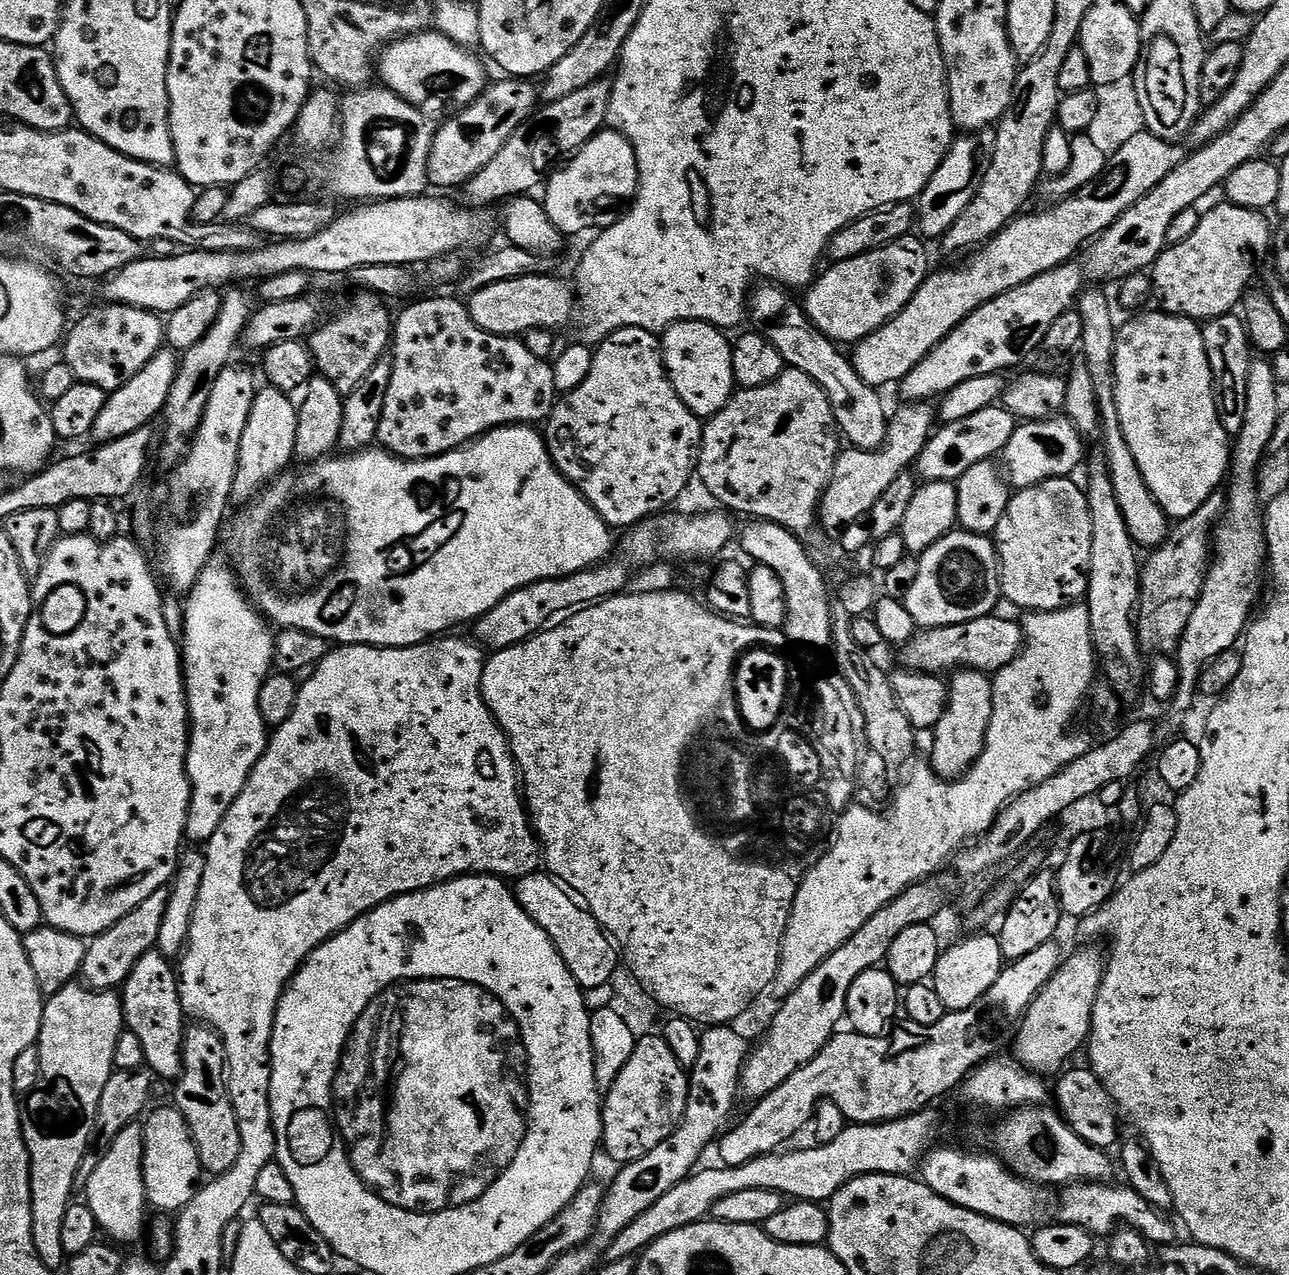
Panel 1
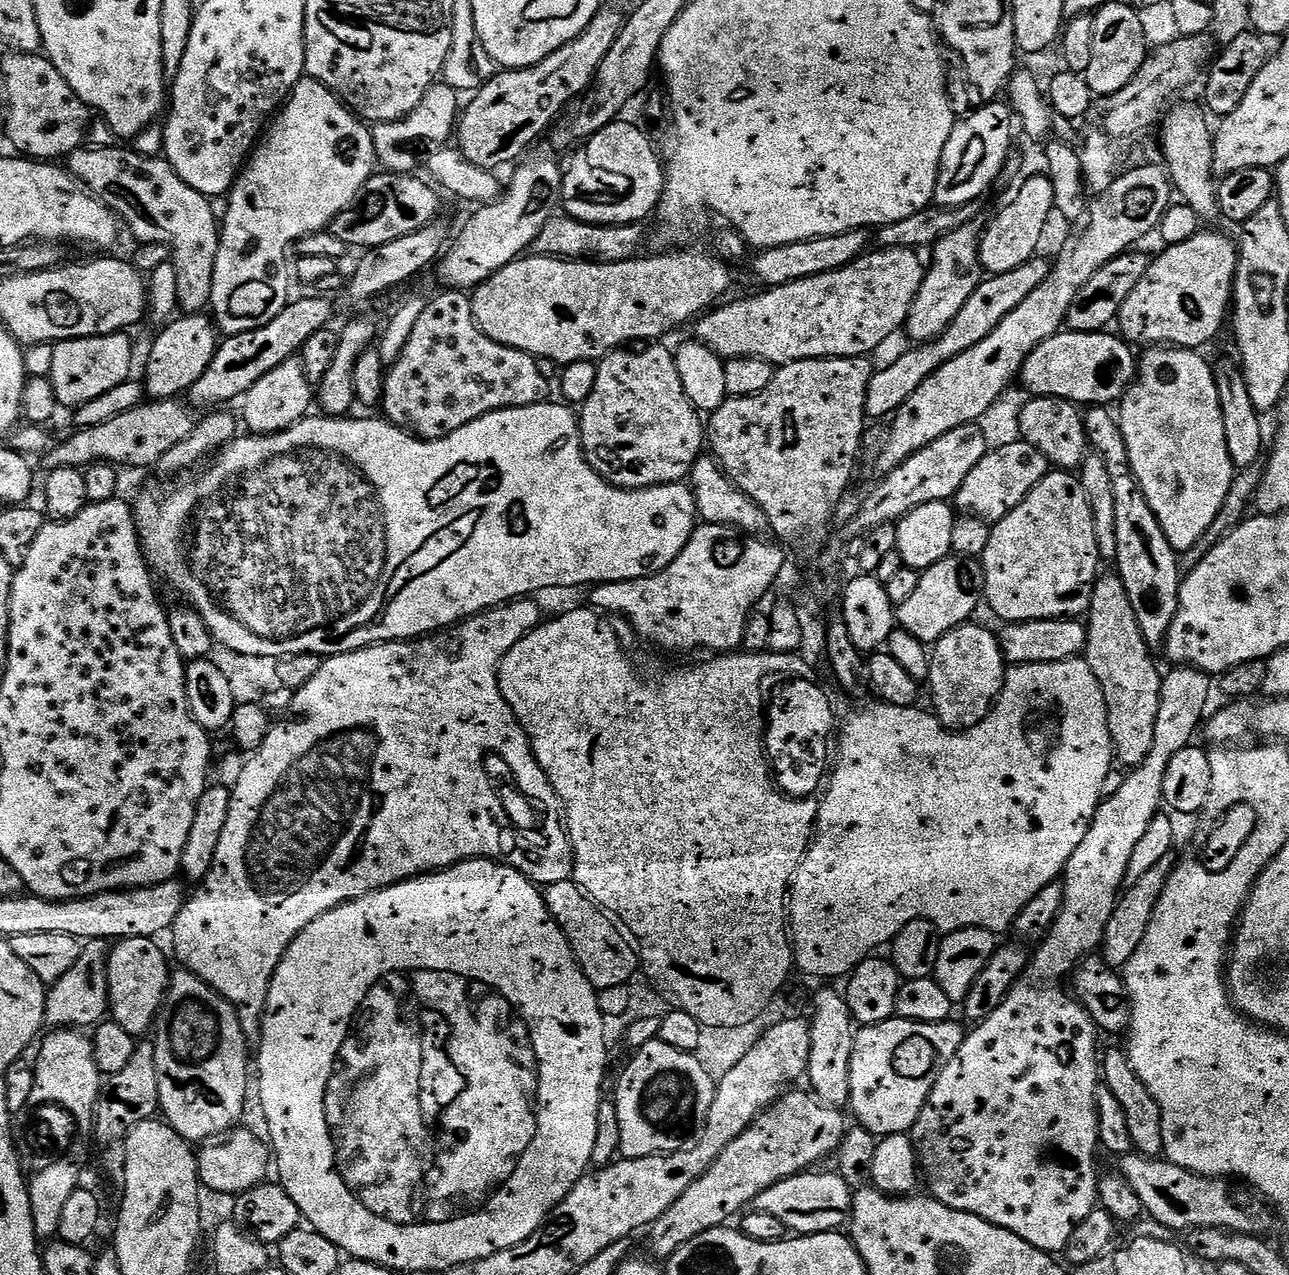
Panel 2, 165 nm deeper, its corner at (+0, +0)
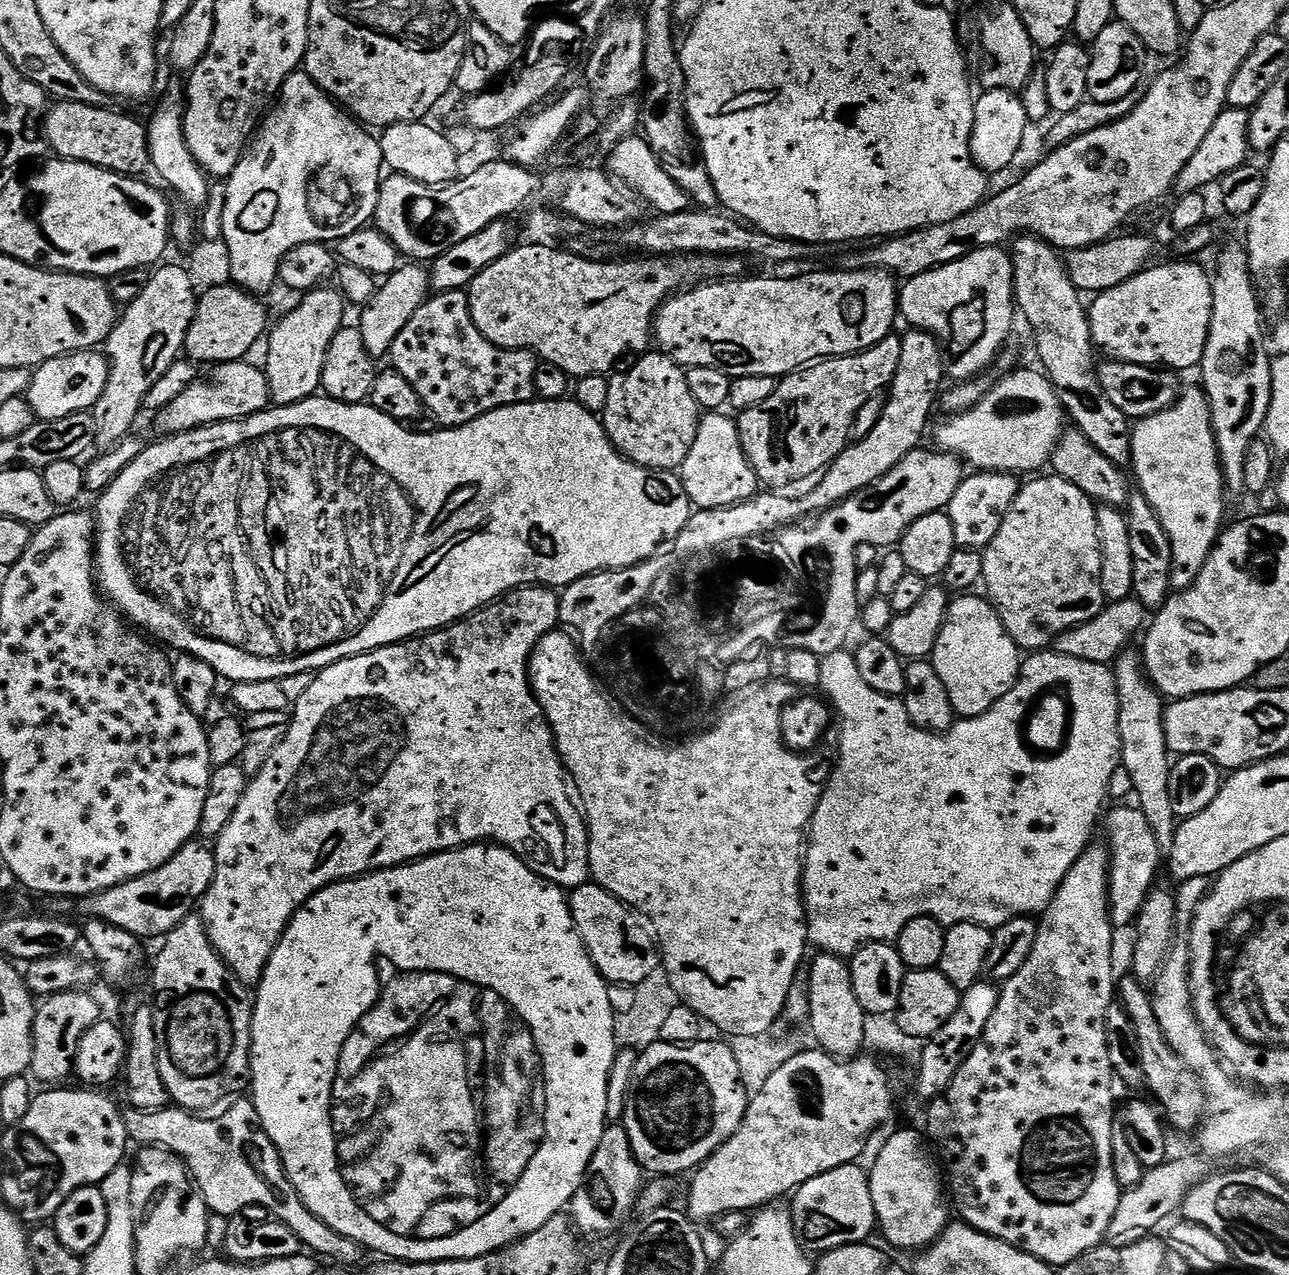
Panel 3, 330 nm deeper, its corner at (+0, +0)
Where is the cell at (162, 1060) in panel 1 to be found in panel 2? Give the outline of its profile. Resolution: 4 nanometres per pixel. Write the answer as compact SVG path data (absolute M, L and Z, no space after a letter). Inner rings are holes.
M150 936L115 941L108 953L108 1007L111 1019L137 1038L153 1031L156 1015L164 1005L170 983L170 967L157 941Z

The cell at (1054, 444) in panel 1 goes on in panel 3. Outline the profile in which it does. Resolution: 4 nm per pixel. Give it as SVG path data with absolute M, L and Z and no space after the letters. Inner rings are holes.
M973 471L965 475L964 481L958 486L954 498L946 509L950 522L954 526L954 538L956 547L960 550L983 550L990 542L994 542L994 534L998 534L1001 516L1005 516L1014 502L1014 498L1020 493L1022 484L1013 473L1010 472L981 472Z

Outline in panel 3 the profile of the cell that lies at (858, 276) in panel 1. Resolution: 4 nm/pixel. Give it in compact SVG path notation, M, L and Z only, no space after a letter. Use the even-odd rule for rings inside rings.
M860 268L857 272L808 272L805 276L796 276L793 280L748 280L749 278L725 278L719 282L705 282L695 288L681 290L668 297L660 307L654 321L654 344L659 351L681 368L701 368L710 366L710 370L722 370L722 374L733 378L738 376L775 376L783 378L813 362L826 360L834 356L852 356L856 352L865 352L875 344L881 344L893 331L892 323L898 320L898 280L888 272L878 268Z

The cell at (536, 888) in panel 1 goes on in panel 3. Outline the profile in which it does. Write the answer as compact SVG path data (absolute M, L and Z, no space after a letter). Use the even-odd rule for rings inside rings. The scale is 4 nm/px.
M589 882L571 889L568 909L572 912L574 926L590 958L596 964L596 969L609 984L635 986L644 978L649 978L655 968L661 967L658 945L653 933L641 923L637 913L602 886Z

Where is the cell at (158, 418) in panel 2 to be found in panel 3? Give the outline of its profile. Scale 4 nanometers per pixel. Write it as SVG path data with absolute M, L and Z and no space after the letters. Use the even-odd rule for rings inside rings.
M247 359L235 360L229 364L217 364L211 369L212 381L209 384L197 382L189 386L170 406L155 413L154 420L164 431L165 437L177 436L195 428L205 428L211 424L221 424L231 420L245 420L259 412L267 412L272 404L268 376L263 367L248 364Z

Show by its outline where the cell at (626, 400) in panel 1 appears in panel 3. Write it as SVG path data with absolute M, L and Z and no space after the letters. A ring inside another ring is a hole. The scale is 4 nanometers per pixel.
M652 350L637 360L640 361L629 372L621 376L613 375L608 381L610 396L606 398L602 413L604 429L612 445L630 462L653 470L679 469L686 454L690 454L690 446L694 446L694 434L698 434L702 409L694 402L694 394L690 394L685 369L674 363L669 356L659 350Z

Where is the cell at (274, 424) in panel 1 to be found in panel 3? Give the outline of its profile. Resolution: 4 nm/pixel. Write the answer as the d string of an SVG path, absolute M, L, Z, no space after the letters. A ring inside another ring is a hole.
M325 286L307 293L301 300L304 301L293 312L286 313L277 324L275 321L266 340L268 361L263 361L262 367L268 376L272 404L276 406L297 404L321 391L320 379L322 366L326 362L326 350L330 350L334 334L338 334L345 323L346 301L339 291Z

